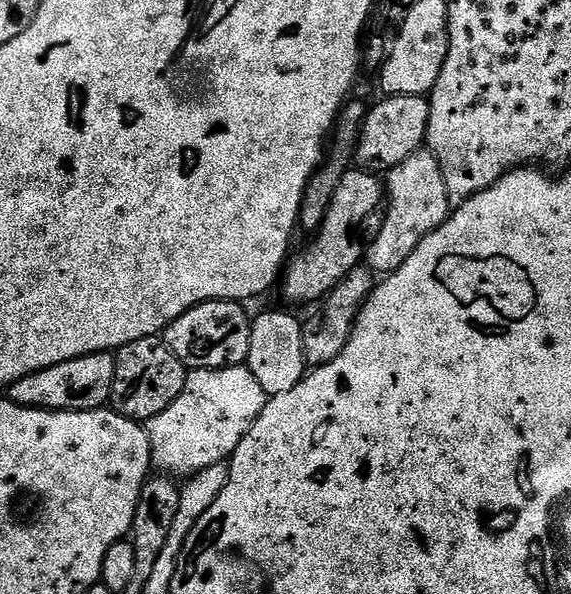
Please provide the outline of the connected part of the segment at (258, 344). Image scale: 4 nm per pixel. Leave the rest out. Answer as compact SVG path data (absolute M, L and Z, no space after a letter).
M263 312L252 319L245 367L251 371L253 378L257 378L257 382L261 382L261 390L265 390L268 397L293 390L293 386L300 384L308 371L303 345L303 325L302 319L298 320L287 312Z

